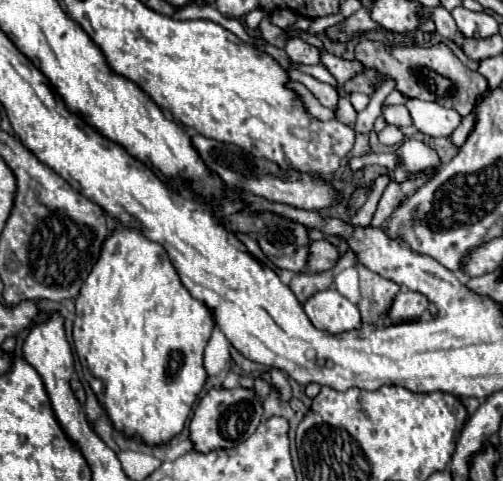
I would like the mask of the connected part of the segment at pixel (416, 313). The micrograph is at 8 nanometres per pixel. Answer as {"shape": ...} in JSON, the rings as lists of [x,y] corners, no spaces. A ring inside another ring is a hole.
{"shape":[[[400,291],[390,309],[386,311],[386,317],[392,323],[400,323],[400,321],[412,321],[418,319],[424,311],[428,309],[428,299],[416,291]]]}

